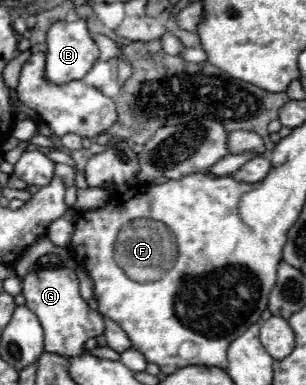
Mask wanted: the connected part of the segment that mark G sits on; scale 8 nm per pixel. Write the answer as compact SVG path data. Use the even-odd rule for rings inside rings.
M66 266L36 268L26 274L22 294L26 308L30 308L44 328L44 350L60 356L78 356L84 352L84 342L104 332L104 316L82 300L78 290L78 278L74 270Z

